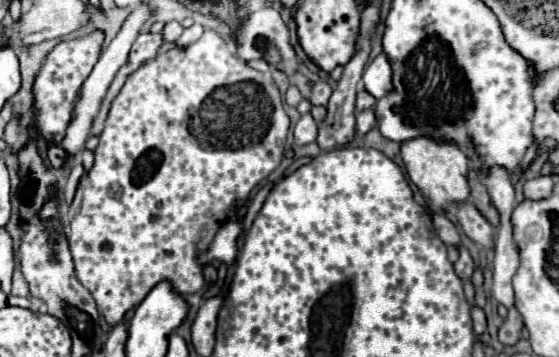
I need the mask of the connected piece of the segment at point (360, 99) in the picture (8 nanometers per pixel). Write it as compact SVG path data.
M359 91L357 93L357 111L365 111L371 109L377 103L377 99L373 99L373 95L369 95L369 91Z

